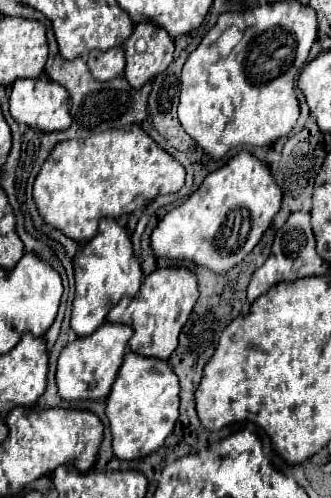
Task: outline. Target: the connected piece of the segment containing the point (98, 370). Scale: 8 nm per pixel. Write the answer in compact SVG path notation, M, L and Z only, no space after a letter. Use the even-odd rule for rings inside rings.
M107 321L97 329L97 333L65 345L57 361L59 397L67 401L105 399L113 387L113 381L117 379L119 367L123 363L123 355L127 351L129 337L133 337L133 329L129 325Z

